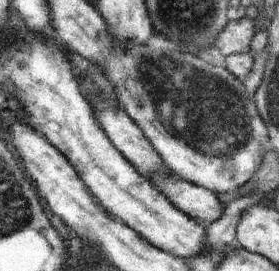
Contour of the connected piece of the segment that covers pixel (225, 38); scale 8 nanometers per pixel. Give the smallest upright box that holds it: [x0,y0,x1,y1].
[213,17,262,56]

